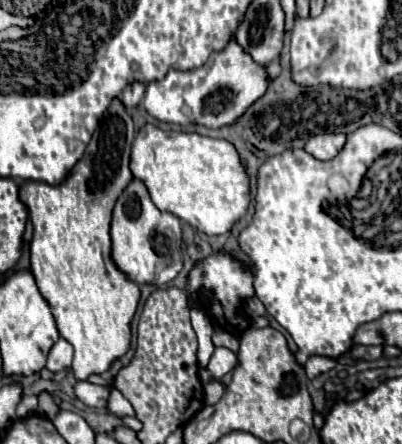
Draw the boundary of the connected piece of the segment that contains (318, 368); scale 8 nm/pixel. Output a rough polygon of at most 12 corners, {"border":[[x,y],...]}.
{"border":[[311,356],[304,365],[312,381],[337,365],[337,360]]}

